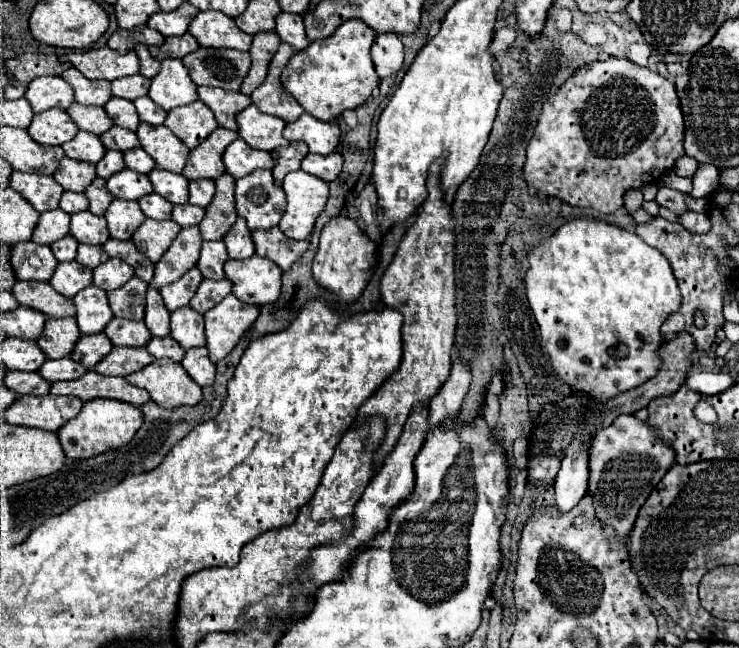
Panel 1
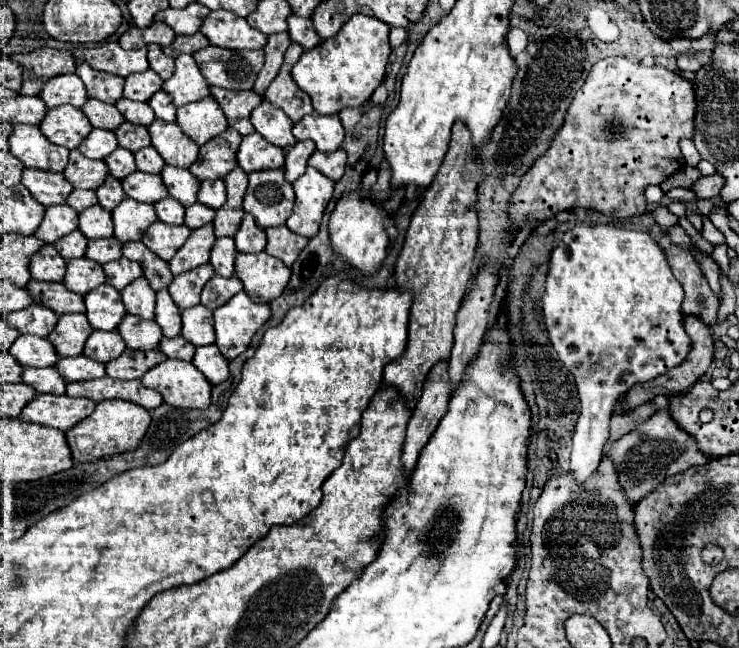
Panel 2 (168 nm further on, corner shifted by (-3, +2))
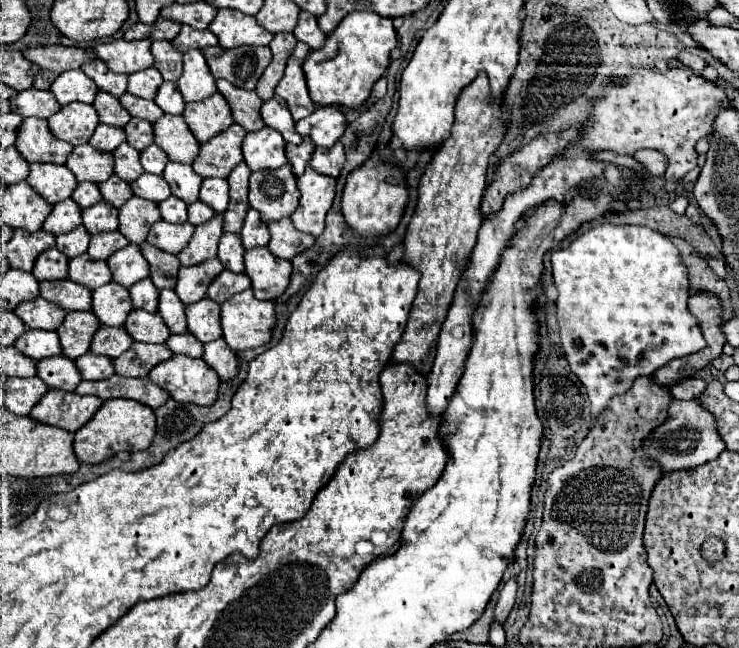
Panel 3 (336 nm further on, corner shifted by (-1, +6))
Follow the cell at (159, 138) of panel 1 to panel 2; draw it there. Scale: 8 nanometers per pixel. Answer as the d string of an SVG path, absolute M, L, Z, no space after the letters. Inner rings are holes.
M155 119L149 125L149 133L153 147L165 159L165 163L175 167L191 167L195 163L199 145L193 139L189 139L177 123Z

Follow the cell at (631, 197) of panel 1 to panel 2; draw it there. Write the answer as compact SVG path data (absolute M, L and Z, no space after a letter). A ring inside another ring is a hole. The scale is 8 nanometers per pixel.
M659 207L659 209L655 209L653 215L655 215L657 223L661 225L661 231L663 231L663 233L667 233L671 227L679 225L679 217L675 217L673 213L669 213L667 207Z

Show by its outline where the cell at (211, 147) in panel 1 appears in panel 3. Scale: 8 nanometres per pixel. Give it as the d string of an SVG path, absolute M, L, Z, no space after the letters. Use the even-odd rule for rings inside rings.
M233 123L209 143L203 143L197 159L193 161L193 171L201 177L227 177L231 169L243 161L241 141L245 133L247 131L241 125Z

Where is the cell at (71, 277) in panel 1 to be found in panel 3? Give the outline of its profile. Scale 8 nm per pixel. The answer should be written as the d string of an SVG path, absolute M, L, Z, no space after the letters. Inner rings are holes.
M83 253L69 259L69 279L93 291L111 281L111 271L105 261L95 261L87 253Z

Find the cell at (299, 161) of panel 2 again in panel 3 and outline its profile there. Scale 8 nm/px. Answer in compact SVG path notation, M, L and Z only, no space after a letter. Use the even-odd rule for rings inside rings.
M303 137L301 145L291 145L291 143L287 145L285 153L287 153L289 163L293 165L295 177L301 177L301 173L305 171L307 163L309 163L309 159L313 155L313 151L315 151L315 145L313 145L313 141L309 137Z

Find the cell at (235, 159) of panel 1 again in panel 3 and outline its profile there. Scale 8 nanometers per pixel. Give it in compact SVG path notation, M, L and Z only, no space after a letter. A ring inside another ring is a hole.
M269 127L247 133L243 139L243 159L251 171L277 169L285 165L285 141L281 133Z

